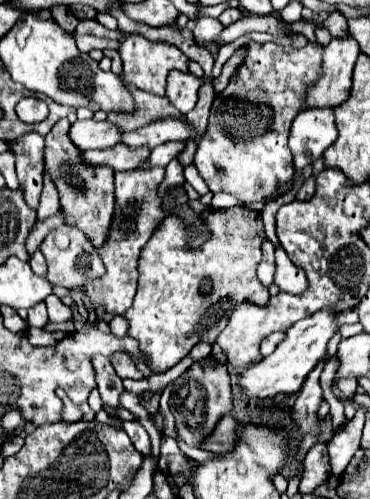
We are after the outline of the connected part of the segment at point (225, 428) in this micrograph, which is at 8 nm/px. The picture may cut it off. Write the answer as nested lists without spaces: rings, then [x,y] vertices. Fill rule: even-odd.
[[[226,415],[218,421],[218,425],[214,427],[214,433],[210,433],[210,437],[206,437],[206,441],[202,441],[200,449],[212,451],[212,453],[226,453],[234,447],[236,431],[238,431],[238,423],[234,421],[234,417]]]

